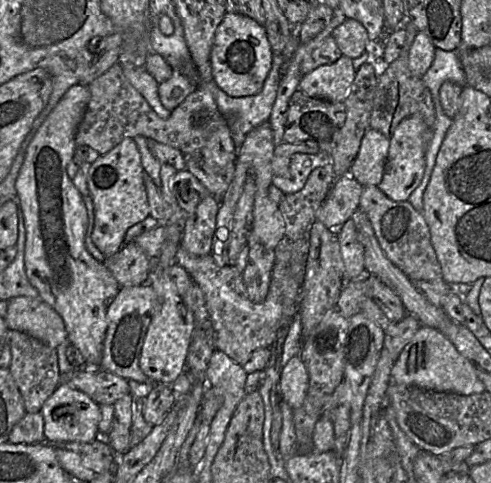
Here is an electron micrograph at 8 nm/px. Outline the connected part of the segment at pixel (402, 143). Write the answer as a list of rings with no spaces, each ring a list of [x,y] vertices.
[[[419,115],[403,119],[389,138],[390,146],[382,180],[377,185],[394,201],[408,201],[419,186],[425,169],[426,125]]]

